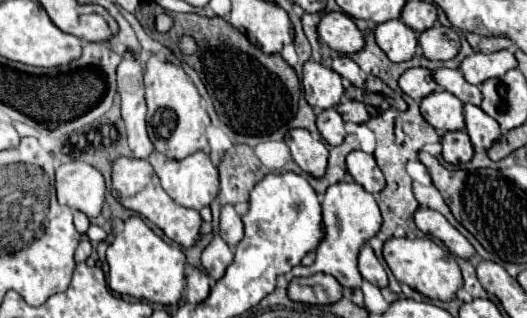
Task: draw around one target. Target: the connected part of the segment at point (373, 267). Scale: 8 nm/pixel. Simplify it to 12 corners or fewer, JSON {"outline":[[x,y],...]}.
{"outline":[[371,246],[359,254],[359,272],[379,288],[387,286],[387,274]]}

